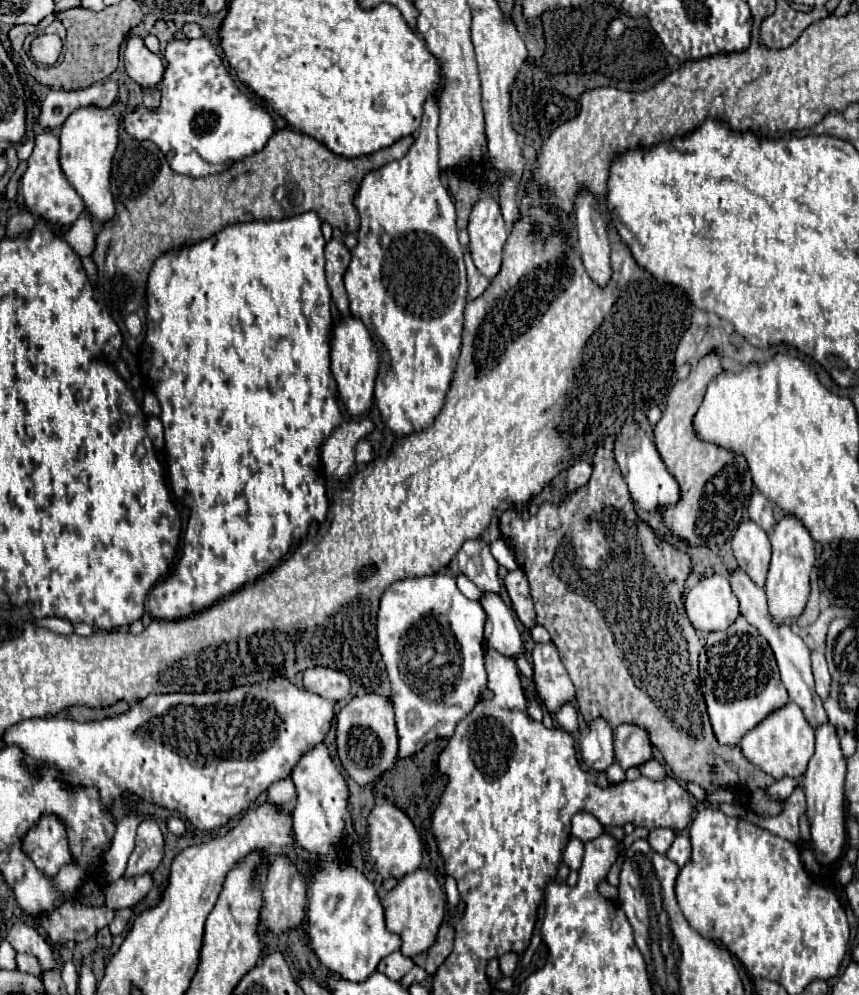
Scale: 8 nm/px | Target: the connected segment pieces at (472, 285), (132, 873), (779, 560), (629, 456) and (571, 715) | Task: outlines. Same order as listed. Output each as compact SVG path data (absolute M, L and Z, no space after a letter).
M468 251L464 253L464 261L466 261L466 269L468 269L468 297L476 299L486 291L490 281L476 269L476 265L472 263L472 257L470 257Z
M144 819L138 825L136 847L128 859L124 877L138 877L152 873L164 855L164 837L154 819Z
M784 515L774 527L770 543L772 543L772 561L768 567L764 587L768 595L768 607L774 617L774 623L788 623L804 611L810 595L810 571L816 561L814 539L810 537L808 529L800 523L800 519L796 519L794 515Z
M626 423L620 429L620 433L616 435L614 453L616 453L616 463L622 471L628 491L632 495L632 501L640 509L660 511L660 507L668 507L668 505L680 501L680 485L670 475L670 471L664 467L664 461L660 459L660 453L656 451L654 441L644 433L644 429L638 423Z
M564 705L558 713L556 713L556 721L558 725L568 731L568 733L574 733L578 729L578 711L572 707L572 705Z

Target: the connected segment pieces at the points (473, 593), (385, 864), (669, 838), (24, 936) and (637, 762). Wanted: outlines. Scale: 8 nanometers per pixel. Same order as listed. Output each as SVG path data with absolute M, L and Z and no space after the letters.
M458 575L458 577L456 577L456 583L458 583L458 589L460 589L468 599L476 599L476 601L478 601L480 595L484 595L484 593L482 593L470 579L466 579L464 575Z
M380 801L368 817L370 835L370 855L376 861L376 871L386 877L402 877L412 873L422 863L422 839L410 821L410 817L390 801Z
M652 829L648 835L648 843L656 853L666 853L672 845L676 833L672 829Z
M14 923L12 929L8 931L6 939L18 953L30 953L30 955L38 957L44 969L54 967L54 957L52 957L50 945L34 927L30 927L26 923Z
M620 725L614 733L616 763L626 771L630 767L640 767L652 757L652 745L648 733L636 725Z

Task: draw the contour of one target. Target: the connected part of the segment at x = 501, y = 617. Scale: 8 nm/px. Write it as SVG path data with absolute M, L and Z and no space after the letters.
M486 593L480 603L488 615L486 627L484 627L484 637L488 647L496 649L508 659L518 659L520 655L524 655L526 647L524 647L522 635L504 601L498 595Z

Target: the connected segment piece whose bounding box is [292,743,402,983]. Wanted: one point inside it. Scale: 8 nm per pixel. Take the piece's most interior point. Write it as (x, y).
(347, 931)

